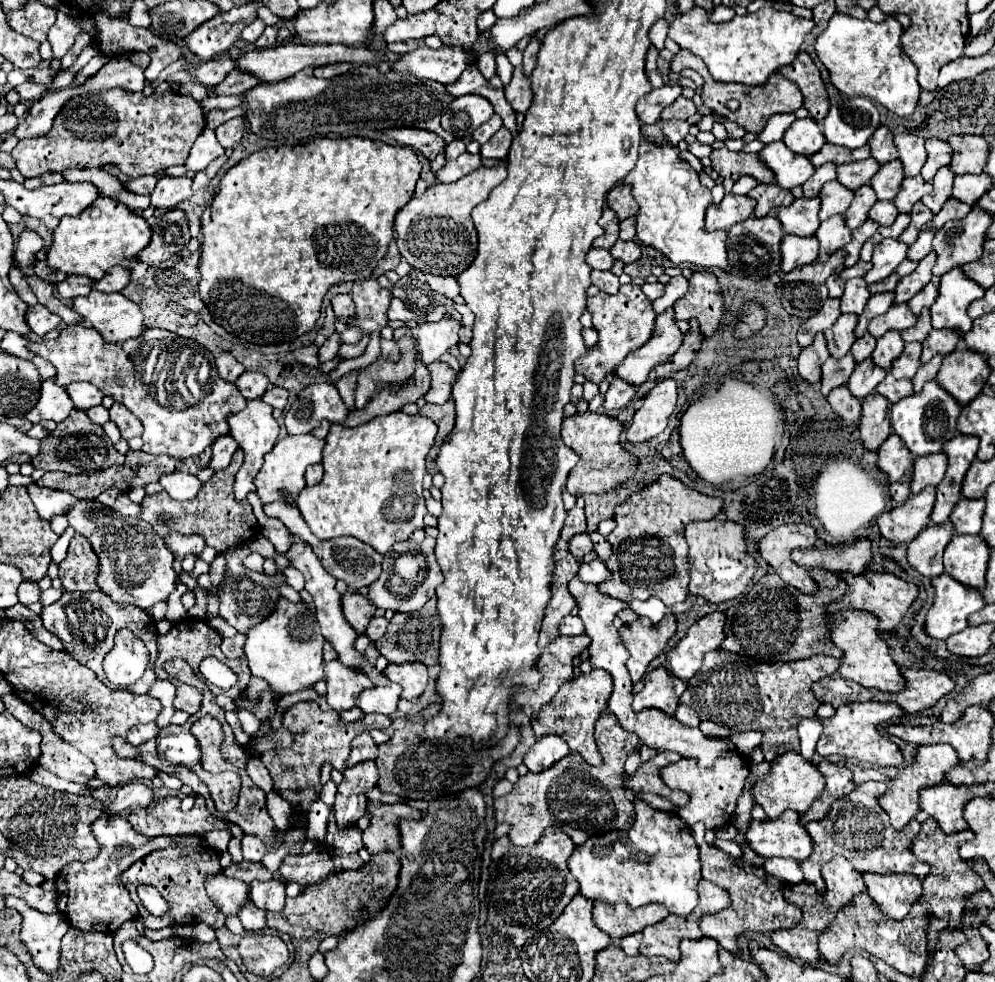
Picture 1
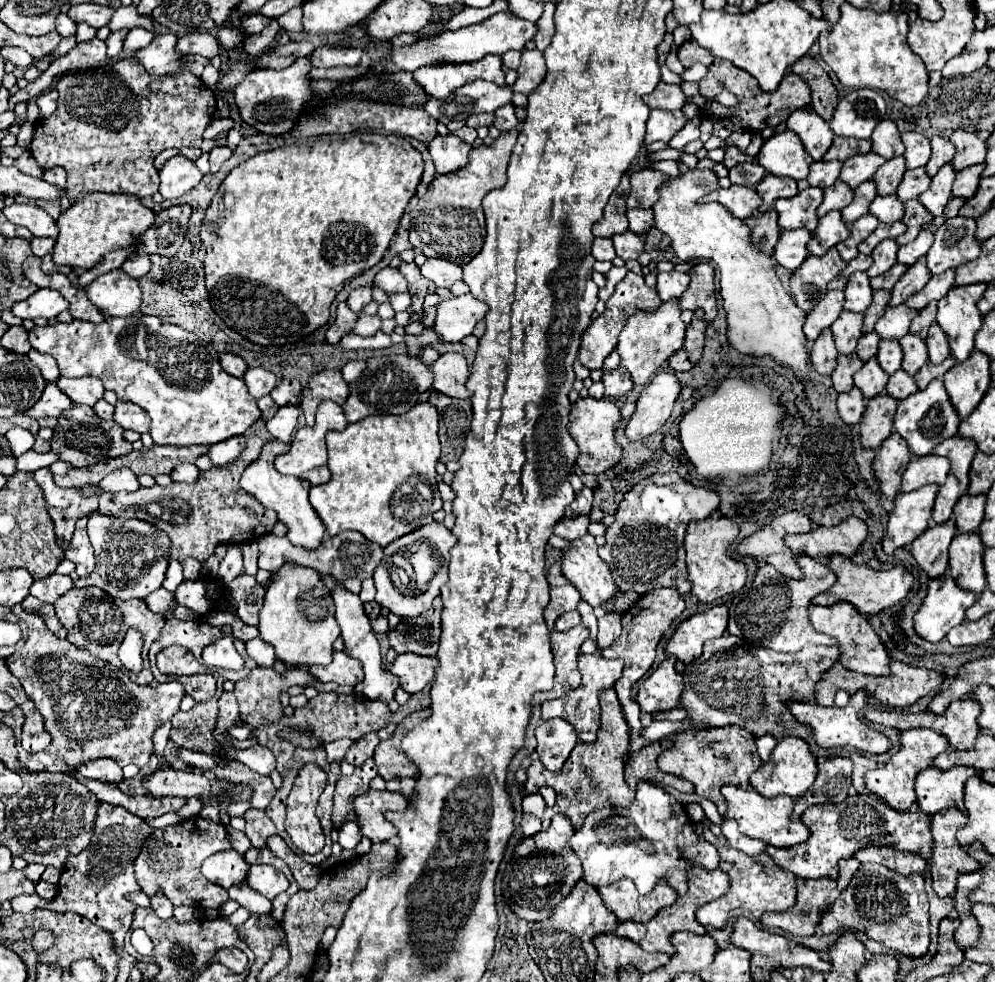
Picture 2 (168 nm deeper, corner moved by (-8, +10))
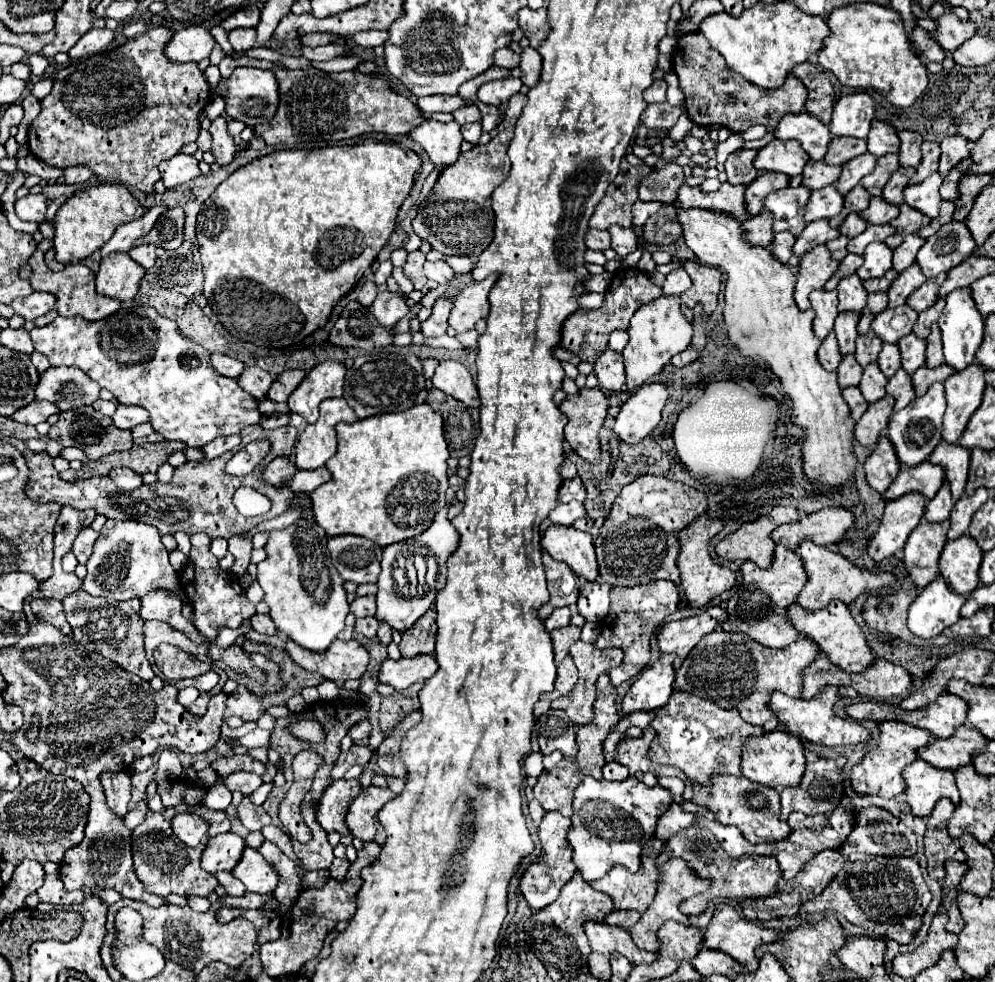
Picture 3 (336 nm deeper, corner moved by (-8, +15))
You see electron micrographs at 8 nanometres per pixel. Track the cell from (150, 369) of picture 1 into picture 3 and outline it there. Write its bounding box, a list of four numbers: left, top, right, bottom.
[30,305,260,447]

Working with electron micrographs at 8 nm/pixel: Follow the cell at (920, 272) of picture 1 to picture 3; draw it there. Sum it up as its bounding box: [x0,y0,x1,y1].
[888,265,926,309]

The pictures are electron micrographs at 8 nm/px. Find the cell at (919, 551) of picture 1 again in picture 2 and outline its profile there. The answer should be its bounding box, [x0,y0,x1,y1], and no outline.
[912,518,956,576]

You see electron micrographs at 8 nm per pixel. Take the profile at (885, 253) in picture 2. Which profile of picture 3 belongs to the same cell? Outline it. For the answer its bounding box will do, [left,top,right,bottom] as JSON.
[856,243,892,279]

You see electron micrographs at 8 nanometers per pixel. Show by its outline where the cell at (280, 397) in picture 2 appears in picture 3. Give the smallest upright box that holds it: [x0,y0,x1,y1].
[268,369,306,403]

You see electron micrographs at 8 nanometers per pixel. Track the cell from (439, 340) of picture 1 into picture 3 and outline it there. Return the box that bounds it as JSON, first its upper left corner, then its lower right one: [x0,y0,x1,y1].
[450,275,498,333]

